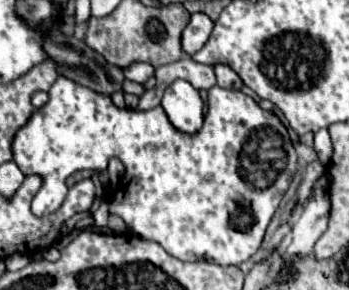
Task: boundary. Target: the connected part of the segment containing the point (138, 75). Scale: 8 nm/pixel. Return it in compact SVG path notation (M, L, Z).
M131 63L127 69L125 69L125 77L129 81L137 81L137 83L145 83L151 75L153 75L153 65L151 63Z

